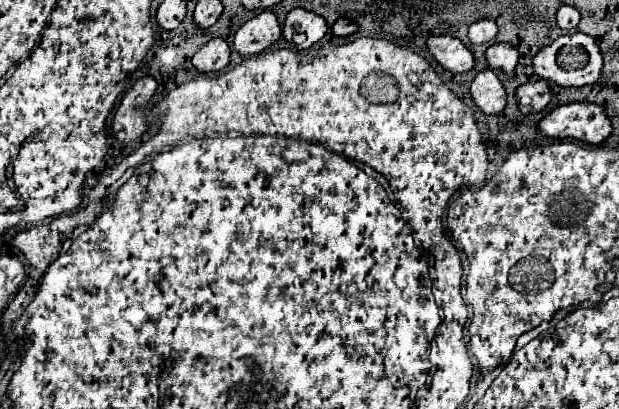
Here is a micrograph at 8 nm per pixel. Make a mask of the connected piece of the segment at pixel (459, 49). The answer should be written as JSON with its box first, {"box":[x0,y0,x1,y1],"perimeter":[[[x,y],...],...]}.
{"box":[428,37,474,73],"perimeter":[[[430,37],[428,49],[450,73],[466,73],[474,67],[474,55],[456,37]]]}

